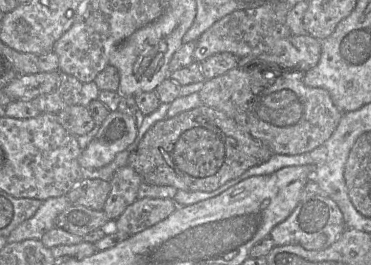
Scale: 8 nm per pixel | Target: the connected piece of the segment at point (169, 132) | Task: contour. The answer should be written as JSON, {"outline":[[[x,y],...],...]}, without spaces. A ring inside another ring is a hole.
{"outline":[[[202,104],[154,123],[135,149],[129,152],[127,165],[133,168],[147,184],[172,186],[186,192],[211,192],[229,180],[239,177],[249,168],[268,161],[272,155],[272,150],[266,144],[254,138],[232,118]]]}

